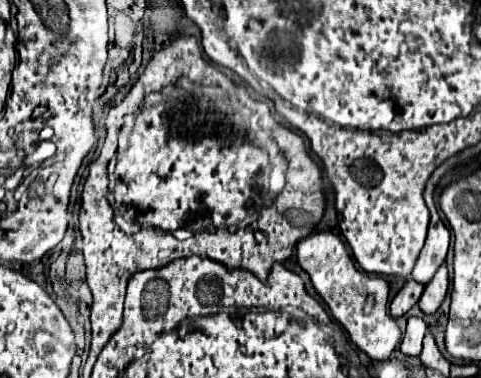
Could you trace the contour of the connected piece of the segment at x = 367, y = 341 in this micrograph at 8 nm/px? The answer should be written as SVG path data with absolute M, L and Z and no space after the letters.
M315 231L311 235L307 235L305 239L301 239L297 243L297 263L303 271L309 273L311 281L313 281L313 287L315 291L321 295L321 299L329 305L333 317L347 329L351 341L361 349L365 351L371 359L377 359L377 361L383 361L391 355L391 351L399 345L401 341L401 331L397 327L397 321L391 317L389 313L389 283L379 277L379 275L369 275L369 273L363 273L355 267L351 255L347 253L343 241L331 233L331 231Z

